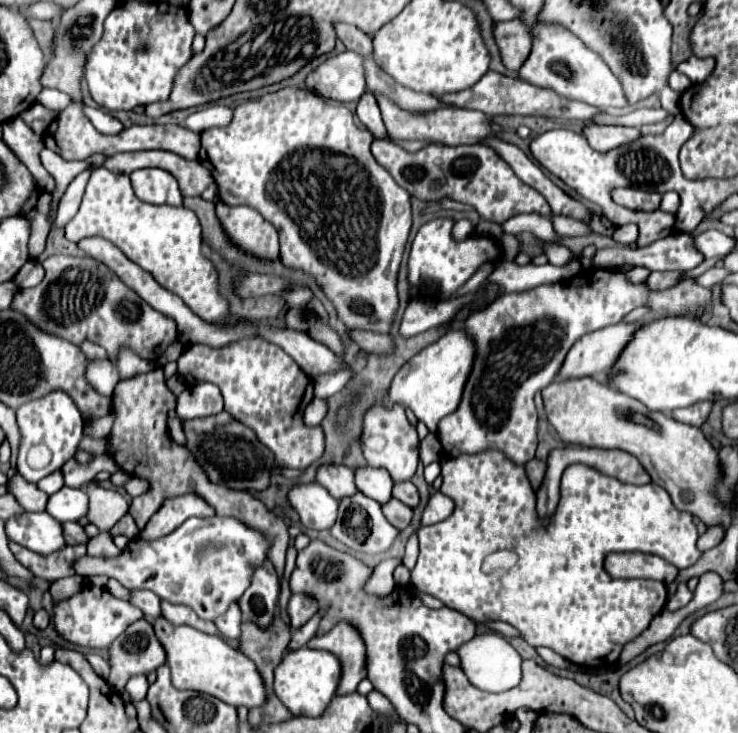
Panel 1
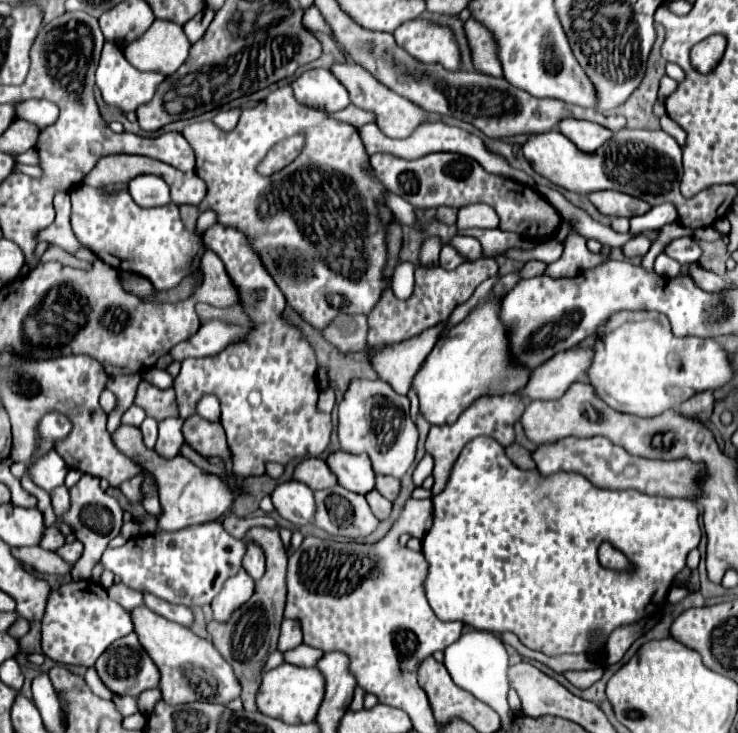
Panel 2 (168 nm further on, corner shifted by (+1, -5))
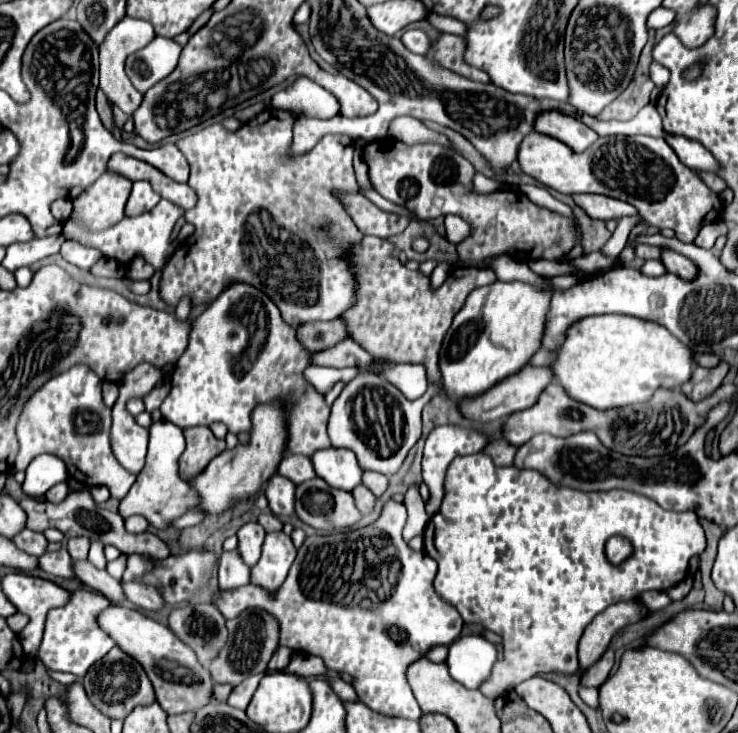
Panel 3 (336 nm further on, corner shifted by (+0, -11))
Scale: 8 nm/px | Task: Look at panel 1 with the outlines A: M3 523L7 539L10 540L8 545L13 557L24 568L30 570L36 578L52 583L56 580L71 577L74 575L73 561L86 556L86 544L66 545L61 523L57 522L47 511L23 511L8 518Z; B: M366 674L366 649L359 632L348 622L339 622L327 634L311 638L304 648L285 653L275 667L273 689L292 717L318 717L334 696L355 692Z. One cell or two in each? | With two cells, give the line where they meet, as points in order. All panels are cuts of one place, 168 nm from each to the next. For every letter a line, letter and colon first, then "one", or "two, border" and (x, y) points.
A: two, border (10, 541), (13, 540), (28, 549), (44, 554), (53, 552), (65, 545)
B: two, border (306, 646), (329, 651), (337, 658), (340, 664), (340, 676), (335, 691), (336, 695)

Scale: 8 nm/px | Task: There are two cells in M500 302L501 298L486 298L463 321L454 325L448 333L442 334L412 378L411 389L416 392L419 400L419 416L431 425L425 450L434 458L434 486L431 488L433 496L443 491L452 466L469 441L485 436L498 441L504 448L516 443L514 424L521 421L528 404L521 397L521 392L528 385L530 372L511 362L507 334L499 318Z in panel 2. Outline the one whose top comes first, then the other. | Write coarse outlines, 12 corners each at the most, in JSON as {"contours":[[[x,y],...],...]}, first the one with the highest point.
{"contours":[[[486,298],[442,334],[412,378],[419,416],[452,425],[483,395],[521,394]],[[483,395],[452,425],[431,426],[433,496],[443,491],[469,441],[485,436],[504,448],[528,401]]]}

